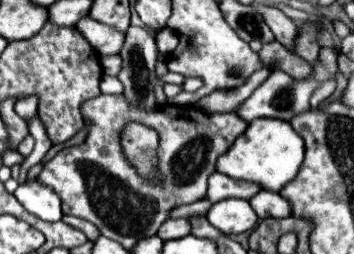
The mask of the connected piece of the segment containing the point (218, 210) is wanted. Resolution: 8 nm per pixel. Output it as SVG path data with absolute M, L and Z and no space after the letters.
M228 199L212 205L206 217L216 229L220 229L226 235L238 235L250 231L258 221L248 201L236 201L236 199Z

